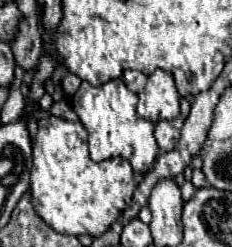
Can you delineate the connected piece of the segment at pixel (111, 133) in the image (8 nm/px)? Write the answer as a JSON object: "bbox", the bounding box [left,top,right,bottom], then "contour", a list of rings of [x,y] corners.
{"bbox":[72,79,158,173],"contour":[[[112,79],[100,87],[82,81],[80,89],[72,95],[72,107],[88,131],[90,159],[104,161],[110,157],[124,157],[136,173],[148,173],[158,157],[158,143],[154,139],[154,123],[136,115],[138,97],[124,85],[122,79]]]}

